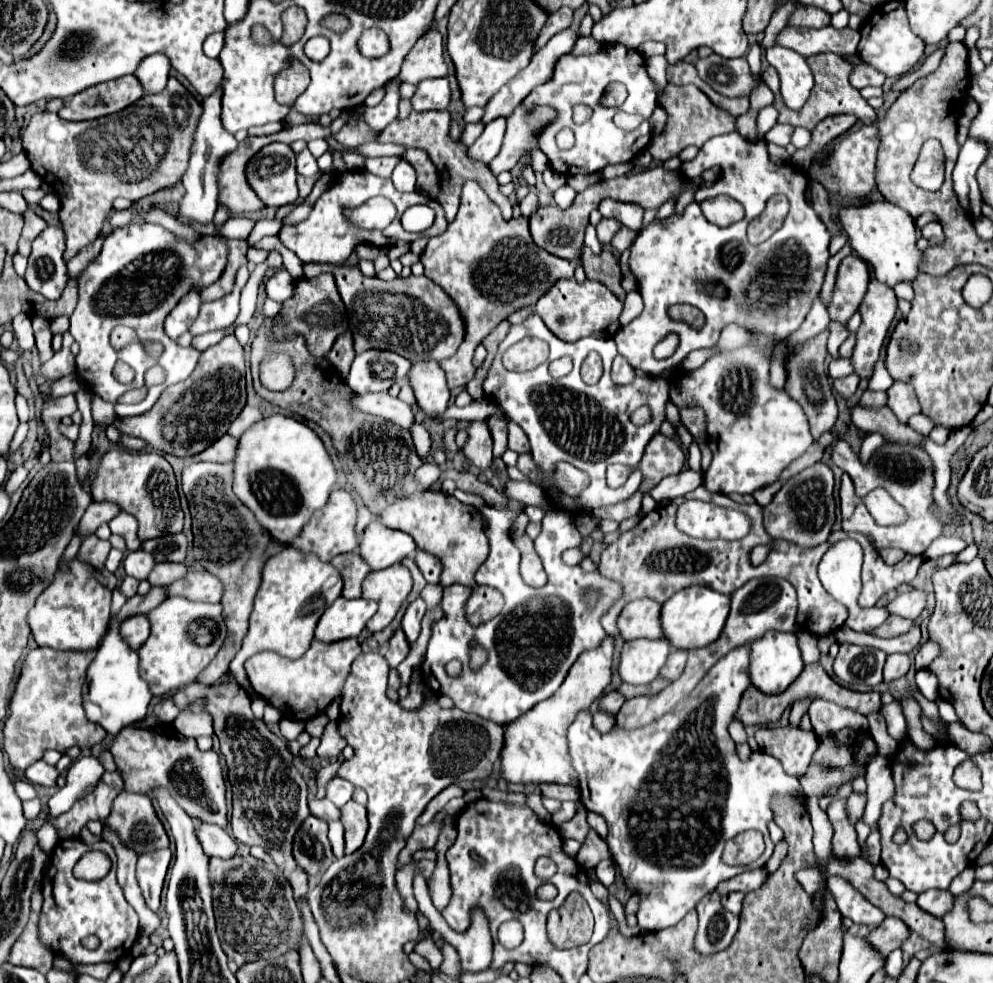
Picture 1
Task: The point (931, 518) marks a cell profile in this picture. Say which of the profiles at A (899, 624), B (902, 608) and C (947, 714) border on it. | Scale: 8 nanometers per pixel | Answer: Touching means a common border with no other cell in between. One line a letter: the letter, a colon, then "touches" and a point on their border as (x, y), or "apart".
A: apart
B: apart
C: apart

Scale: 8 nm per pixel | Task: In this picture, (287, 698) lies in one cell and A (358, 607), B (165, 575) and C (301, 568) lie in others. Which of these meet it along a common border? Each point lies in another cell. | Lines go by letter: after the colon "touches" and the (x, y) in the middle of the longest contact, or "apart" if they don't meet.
A: touches (335, 640)
B: apart
C: touches (279, 653)

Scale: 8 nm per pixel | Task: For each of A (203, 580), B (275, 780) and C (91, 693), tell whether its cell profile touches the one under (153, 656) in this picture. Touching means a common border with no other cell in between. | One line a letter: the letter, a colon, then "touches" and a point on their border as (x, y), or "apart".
A: touches (194, 600)
B: touches (181, 687)
C: touches (142, 675)

